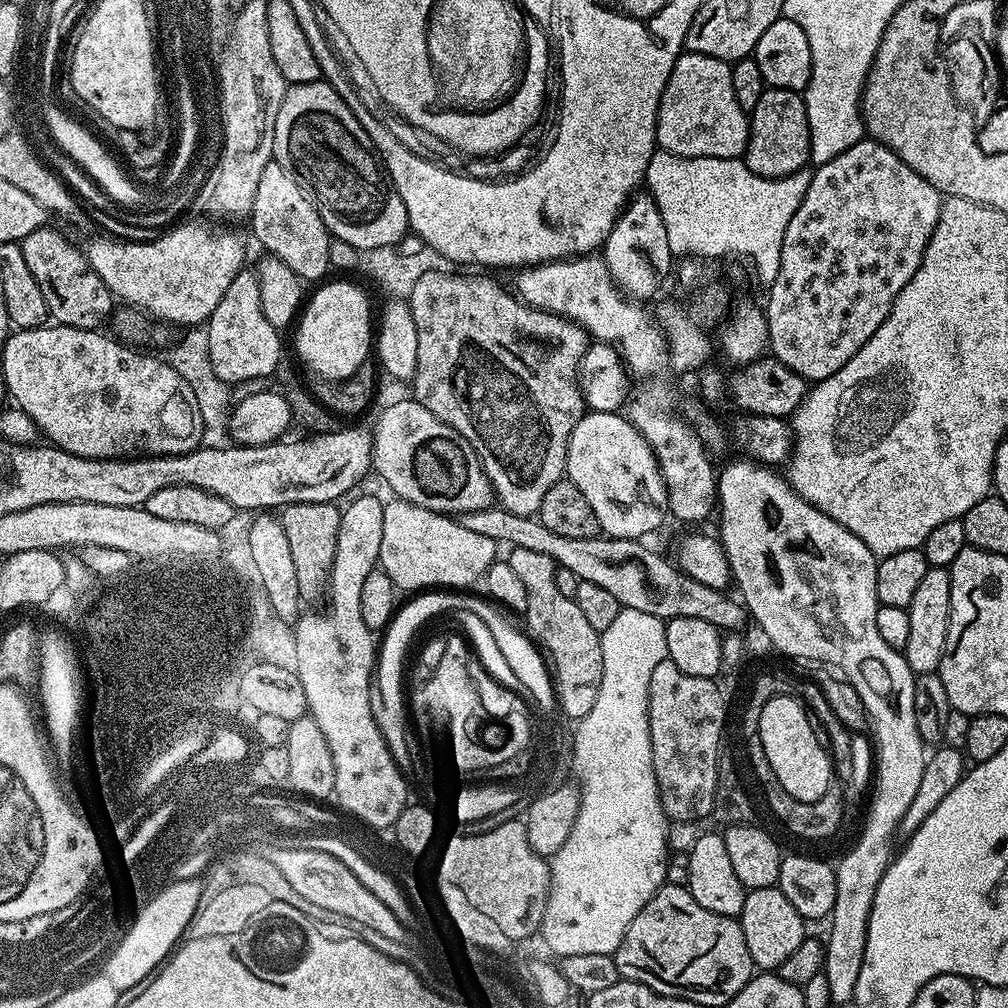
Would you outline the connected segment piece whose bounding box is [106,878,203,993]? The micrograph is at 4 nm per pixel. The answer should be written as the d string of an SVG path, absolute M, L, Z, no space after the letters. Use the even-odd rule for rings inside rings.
M193 878L166 886L162 894L154 898L155 904L151 904L148 911L144 912L139 924L136 924L131 936L128 936L126 952L116 952L113 962L106 969L111 985L115 988L124 988L127 993L131 993L137 986L143 985L165 963L195 919L202 904L200 899L202 892L203 883ZM128 940L132 940L132 952L128 952Z

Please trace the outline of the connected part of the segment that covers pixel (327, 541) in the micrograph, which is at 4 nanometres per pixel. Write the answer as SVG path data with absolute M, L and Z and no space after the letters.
M298 502L285 504L278 519L290 542L291 557L294 558L295 576L301 601L316 600L325 595L328 575L334 562L334 550L338 546L341 509L336 504L322 502Z

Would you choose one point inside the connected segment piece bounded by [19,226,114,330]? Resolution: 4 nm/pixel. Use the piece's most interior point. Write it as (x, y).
(75, 296)

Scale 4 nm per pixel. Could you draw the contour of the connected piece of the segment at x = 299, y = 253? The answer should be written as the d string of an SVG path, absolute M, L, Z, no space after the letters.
M275 162L266 166L254 191L250 217L252 232L256 235L257 242L265 248L263 251L267 255L276 256L286 262L286 266L290 266L290 270L294 270L294 274L298 274L301 281L320 282L327 277L324 275L332 268L332 238L310 198L298 186L298 182L294 182L290 170Z

